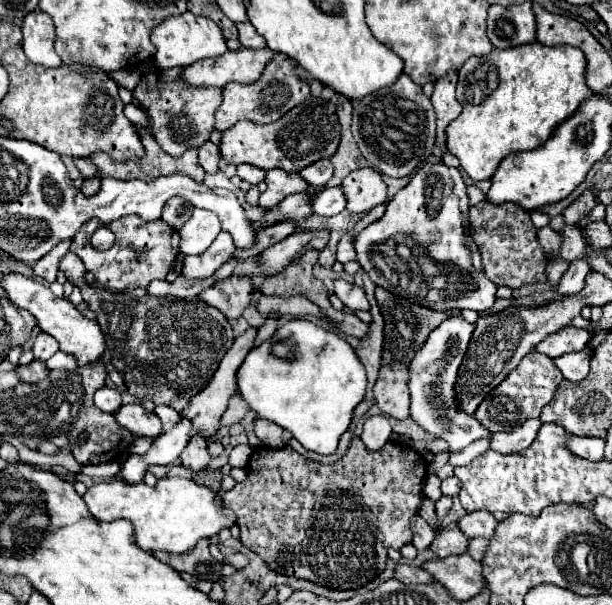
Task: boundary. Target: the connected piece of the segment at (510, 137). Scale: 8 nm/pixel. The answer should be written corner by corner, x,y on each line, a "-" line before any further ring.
542,43
522,45
512,49
492,49
490,55
468,59
458,71
456,99
462,105
462,113
446,129
446,145
452,155
460,159
462,169
474,179
490,179
498,163
518,151
530,151
548,141
552,131
564,123
582,101
590,99
594,91
586,85
586,55
572,45
546,47

